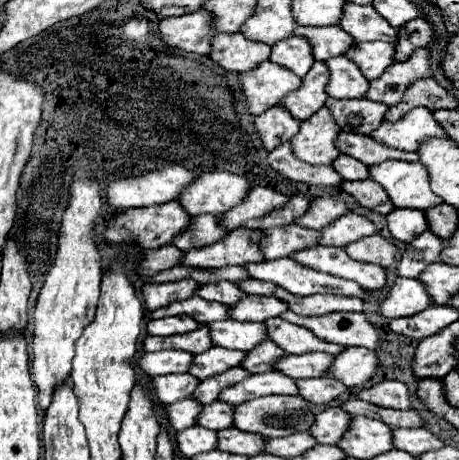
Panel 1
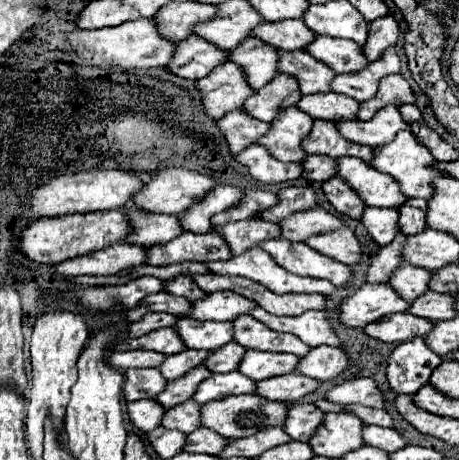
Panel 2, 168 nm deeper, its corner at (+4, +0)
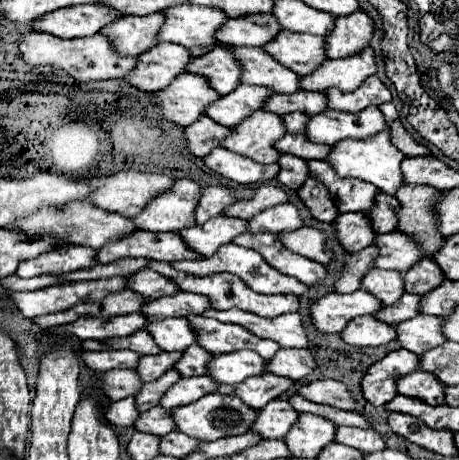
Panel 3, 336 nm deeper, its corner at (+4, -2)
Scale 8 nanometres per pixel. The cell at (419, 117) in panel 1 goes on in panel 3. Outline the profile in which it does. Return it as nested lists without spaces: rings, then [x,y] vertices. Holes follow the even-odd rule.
[[[366,107],[364,111],[360,111],[356,115],[346,115],[344,111],[326,109],[326,111],[320,111],[318,115],[308,119],[306,139],[310,139],[312,143],[330,145],[330,143],[336,143],[338,139],[366,139],[366,137],[370,137],[378,131],[386,131],[386,129],[388,129],[388,125],[386,125],[382,113],[378,111],[378,107]]]

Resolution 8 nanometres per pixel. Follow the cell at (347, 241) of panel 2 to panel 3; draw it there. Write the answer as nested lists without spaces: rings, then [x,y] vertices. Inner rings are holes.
[[[300,227],[298,231],[288,231],[288,233],[278,233],[280,243],[290,249],[296,251],[298,255],[318,261],[322,265],[330,263],[332,251],[326,247],[326,237],[322,231],[314,229],[314,227]]]

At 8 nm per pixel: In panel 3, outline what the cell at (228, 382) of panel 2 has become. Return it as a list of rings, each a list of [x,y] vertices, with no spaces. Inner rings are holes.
[[[202,375],[202,377],[188,377],[188,379],[180,379],[178,383],[174,383],[174,387],[170,387],[166,391],[166,395],[162,395],[160,399],[160,407],[164,409],[174,409],[174,407],[182,407],[188,403],[198,401],[200,397],[204,397],[210,391],[220,391],[224,395],[230,395],[234,391],[234,385],[216,385],[210,377]]]

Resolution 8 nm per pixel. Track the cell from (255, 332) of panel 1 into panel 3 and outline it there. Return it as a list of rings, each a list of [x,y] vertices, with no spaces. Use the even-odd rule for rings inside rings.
[[[158,319],[148,321],[144,331],[148,331],[164,351],[184,351],[192,343],[196,343],[196,333],[192,331],[186,319]]]

